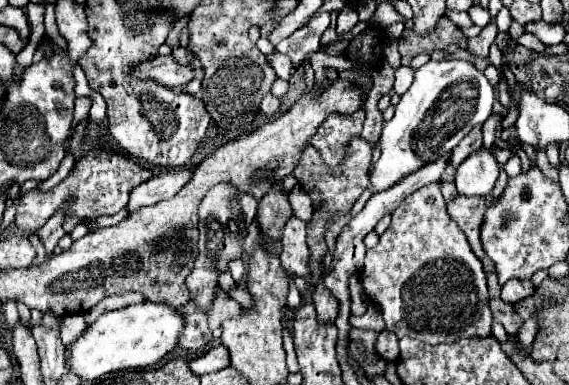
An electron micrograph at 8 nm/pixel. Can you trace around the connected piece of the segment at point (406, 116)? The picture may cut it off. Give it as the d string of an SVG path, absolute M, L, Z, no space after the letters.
M462 60L428 62L414 72L412 86L400 96L394 118L384 124L380 136L380 158L370 168L370 192L384 192L404 176L416 172L428 160L446 156L476 126L484 124L492 114L494 92L486 76L472 64Z

